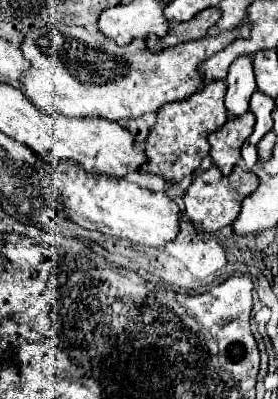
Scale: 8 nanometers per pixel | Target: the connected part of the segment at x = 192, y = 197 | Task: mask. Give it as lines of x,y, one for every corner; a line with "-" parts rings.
215,165
209,167
207,171
201,171
195,175
193,185
185,191
183,201
185,201
185,215
191,219
197,231
207,231
215,233
225,225
231,225
239,211
241,211
241,201
251,195
259,187
259,175
255,171
245,171
241,167
235,167
229,175
223,175

